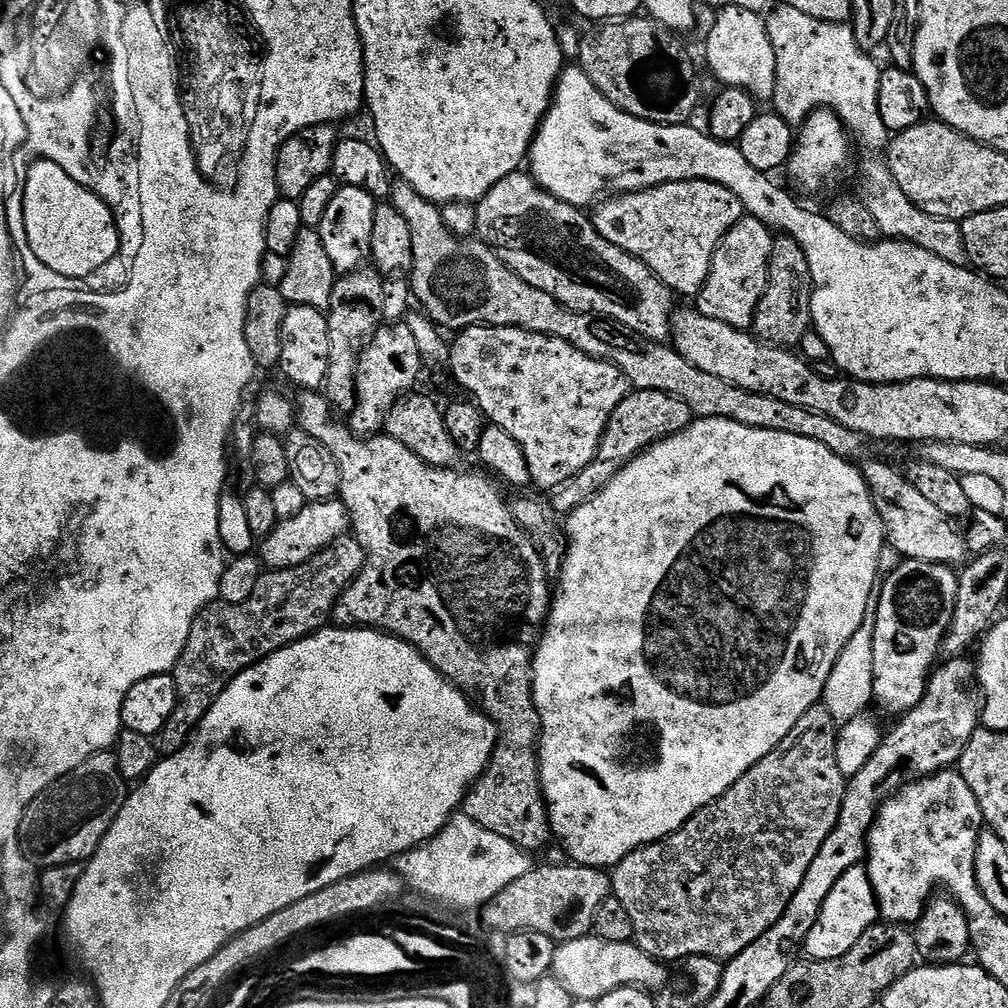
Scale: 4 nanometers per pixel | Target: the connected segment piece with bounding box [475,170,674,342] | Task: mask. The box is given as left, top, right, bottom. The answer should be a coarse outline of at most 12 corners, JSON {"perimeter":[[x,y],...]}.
{"perimeter":[[521,170],[479,239],[562,306],[667,341],[674,294]]}

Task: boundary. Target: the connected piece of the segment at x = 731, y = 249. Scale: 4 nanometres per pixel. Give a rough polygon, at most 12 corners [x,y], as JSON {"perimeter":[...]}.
{"perimeter":[[747,214],[714,254],[696,311],[751,329],[773,229]]}

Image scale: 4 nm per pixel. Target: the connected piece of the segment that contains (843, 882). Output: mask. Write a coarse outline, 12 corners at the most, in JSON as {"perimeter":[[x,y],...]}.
{"perimeter":[[868,869],[846,870],[802,952],[842,958],[881,919]]}

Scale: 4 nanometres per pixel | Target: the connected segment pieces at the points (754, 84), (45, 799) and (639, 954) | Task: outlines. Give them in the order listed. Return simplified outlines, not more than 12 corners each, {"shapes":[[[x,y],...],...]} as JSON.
{"shapes":[[[721,8],[704,48],[723,87],[772,102],[765,17]],[[111,751],[30,801],[18,839],[43,870],[91,860],[126,781]],[[589,934],[557,947],[551,975],[577,1000],[657,990],[665,965]]]}

